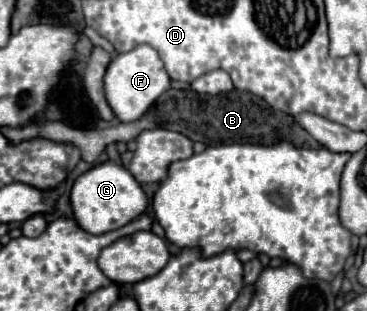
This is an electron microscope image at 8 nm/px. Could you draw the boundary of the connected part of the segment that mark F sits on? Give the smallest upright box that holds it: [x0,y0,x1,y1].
[103,45,171,121]

